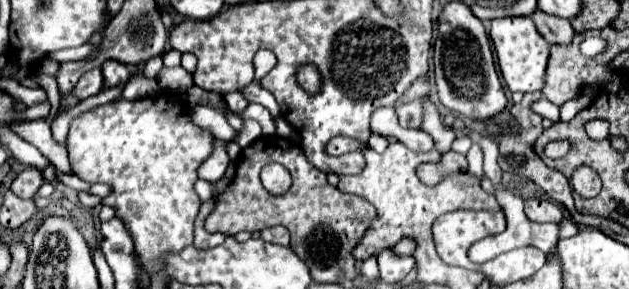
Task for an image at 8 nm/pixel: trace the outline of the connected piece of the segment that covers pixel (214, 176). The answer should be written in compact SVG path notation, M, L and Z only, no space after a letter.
M215 139L213 141L213 151L211 155L199 165L197 175L211 183L217 182L226 172L229 155L227 155L227 143Z

